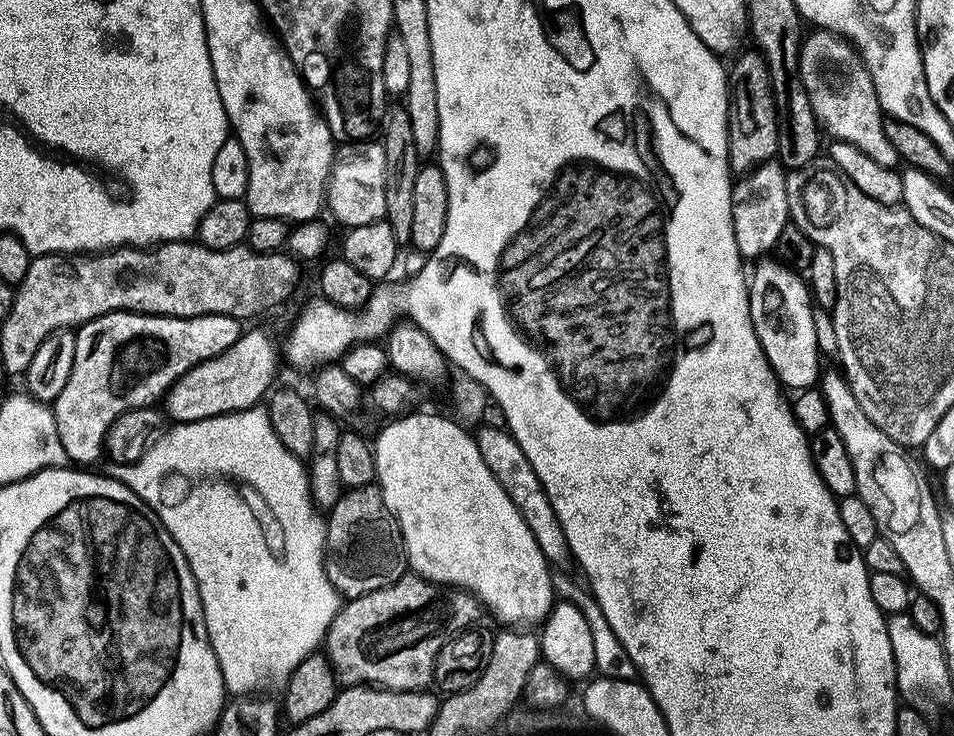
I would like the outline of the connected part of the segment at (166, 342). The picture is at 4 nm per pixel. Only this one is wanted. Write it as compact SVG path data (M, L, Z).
M112 312L80 328L76 332L74 374L70 374L70 382L66 390L62 390L62 398L58 398L54 405L58 435L69 461L76 466L92 466L88 464L96 464L100 459L103 461L110 430L114 422L122 418L122 414L159 405L184 375L202 362L226 354L226 350L240 341L241 335L241 321L226 316L180 319L134 312Z

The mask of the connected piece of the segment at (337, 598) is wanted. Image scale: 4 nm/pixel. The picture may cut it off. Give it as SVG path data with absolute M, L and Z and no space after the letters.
M264 406L238 414L210 418L206 422L176 424L172 428L170 432L165 431L149 447L137 464L111 465L108 470L109 477L122 481L131 492L138 494L138 498L142 498L142 502L146 502L146 506L150 506L150 510L154 510L174 542L178 542L182 554L186 554L196 585L200 588L208 637L222 666L222 678L229 693L236 698L252 698L257 694L270 693L268 691L271 688L283 689L288 679L298 670L298 666L302 666L302 662L306 662L306 658L319 649L316 648L319 644L321 647L327 641L330 626L342 607L340 592L328 577L328 525L321 509L316 507L316 501L312 498L312 481L308 478L308 468L301 457L290 454L290 450L282 446L282 438L274 434L274 422L270 420L268 409Z

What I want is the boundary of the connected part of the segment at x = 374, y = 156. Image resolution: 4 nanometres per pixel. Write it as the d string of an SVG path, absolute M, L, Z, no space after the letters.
M356 142L339 153L338 159L332 166L332 177L328 179L328 195L326 208L340 224L345 224L345 229L351 230L358 226L379 224L387 217L387 182L388 164L386 150L380 142Z

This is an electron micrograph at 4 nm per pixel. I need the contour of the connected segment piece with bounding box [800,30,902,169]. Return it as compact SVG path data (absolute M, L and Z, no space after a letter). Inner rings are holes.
M816 30L812 33L803 41L800 49L800 73L823 131L827 135L829 132L833 141L858 146L858 150L874 158L878 166L899 169L902 161L886 136L886 115L870 70L860 59L860 53L833 32Z

